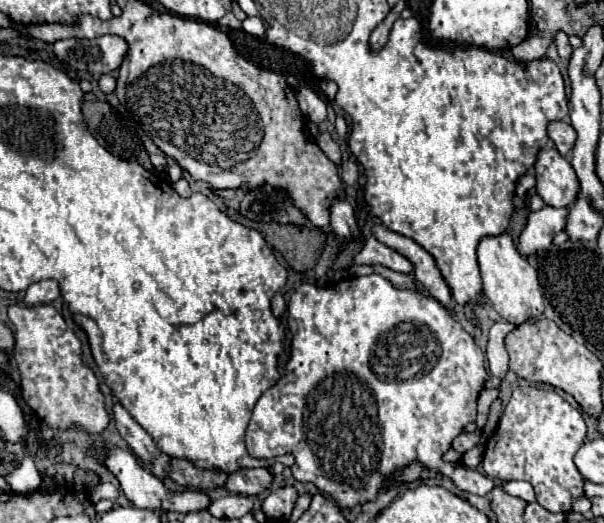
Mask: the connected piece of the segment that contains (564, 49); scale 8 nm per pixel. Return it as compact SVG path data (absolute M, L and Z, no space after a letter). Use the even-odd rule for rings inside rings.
M563 32L557 34L555 44L557 44L557 50L559 50L559 56L561 56L561 58L569 58L569 56L571 56L573 48L571 48L571 44L569 44L569 40L567 40L567 36L565 36Z

